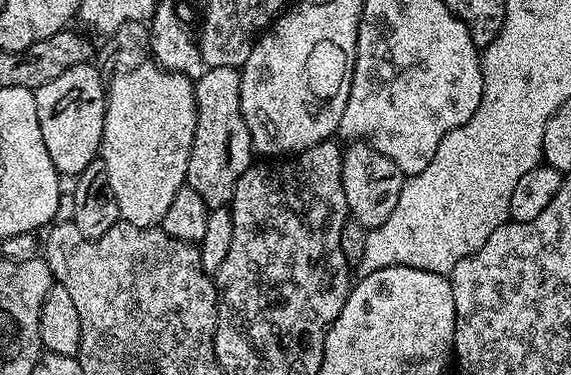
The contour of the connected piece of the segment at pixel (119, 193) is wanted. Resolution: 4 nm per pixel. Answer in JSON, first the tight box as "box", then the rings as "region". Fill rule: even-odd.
{"box":[99,61,196,227],"region":[[[143,61],[136,67],[120,71],[121,75],[116,75],[106,87],[106,102],[104,104],[104,132],[100,138],[99,154],[106,165],[106,175],[109,178],[109,189],[115,199],[114,207],[119,218],[126,223],[133,223],[139,227],[155,227],[159,224],[160,218],[170,209],[170,201],[174,201],[174,193],[178,193],[180,187],[185,186],[188,173],[188,158],[190,149],[194,141],[194,129],[196,128],[196,93],[193,80],[184,75],[176,74],[173,71],[164,70],[163,67],[152,61]]]}

